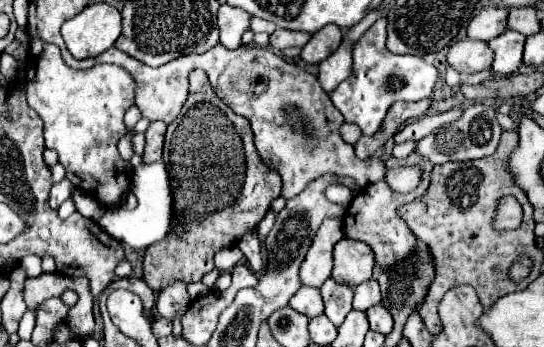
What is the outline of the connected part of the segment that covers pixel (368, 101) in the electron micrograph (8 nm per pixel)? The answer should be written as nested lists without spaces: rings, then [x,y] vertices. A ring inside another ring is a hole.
[[[379,18],[357,40],[357,44],[353,46],[353,74],[347,80],[343,80],[331,92],[331,102],[343,114],[345,122],[357,124],[365,136],[373,136],[381,128],[381,122],[383,122],[383,118],[385,118],[385,114],[387,114],[387,110],[389,110],[389,106],[393,102],[397,102],[397,100],[423,100],[423,98],[429,98],[431,92],[433,92],[435,80],[437,80],[437,68],[431,66],[431,64],[425,64],[419,56],[397,56],[397,54],[391,54],[387,50],[387,46],[385,46],[385,36],[387,36],[385,24],[387,24],[387,20]]]

